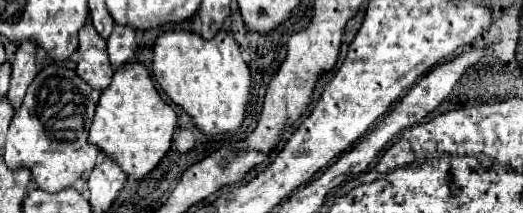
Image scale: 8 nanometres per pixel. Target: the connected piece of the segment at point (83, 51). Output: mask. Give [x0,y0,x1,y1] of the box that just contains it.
[77,23,113,89]

